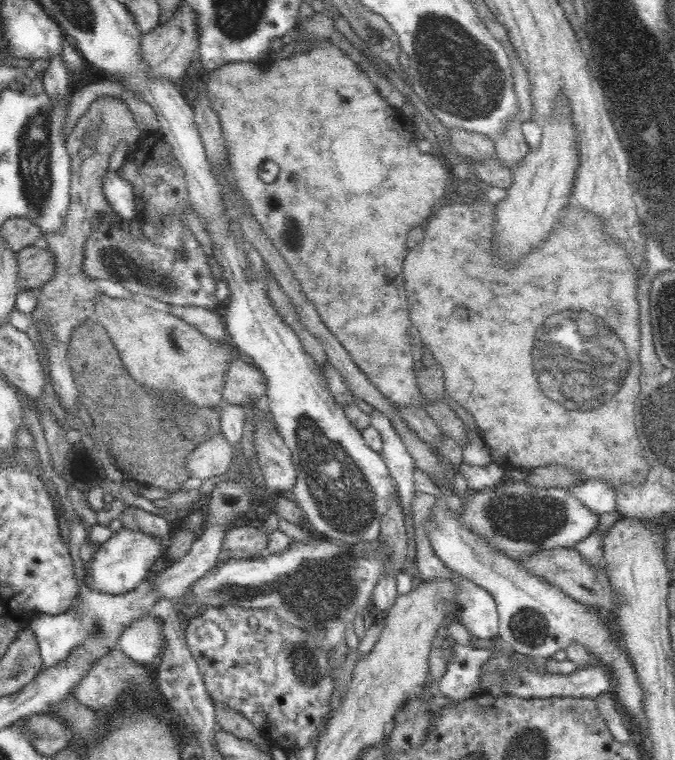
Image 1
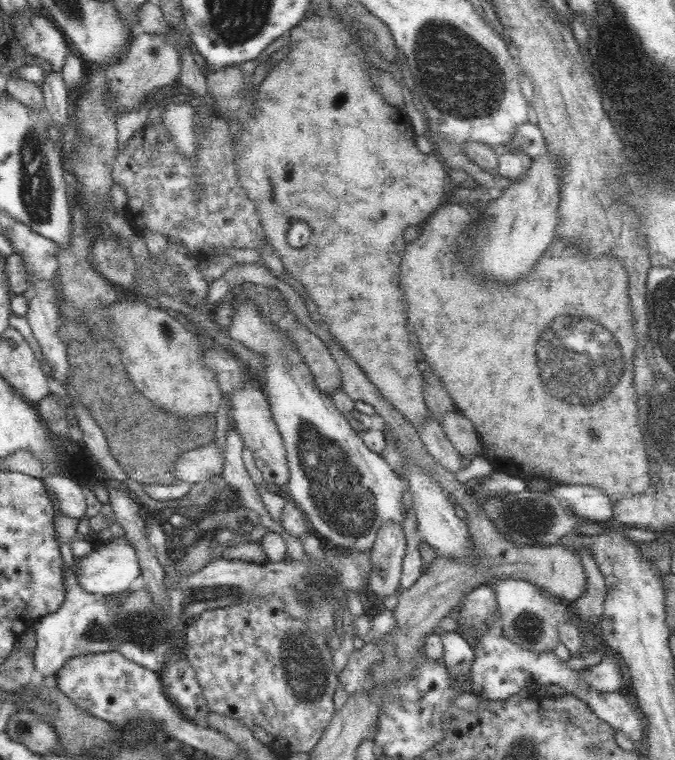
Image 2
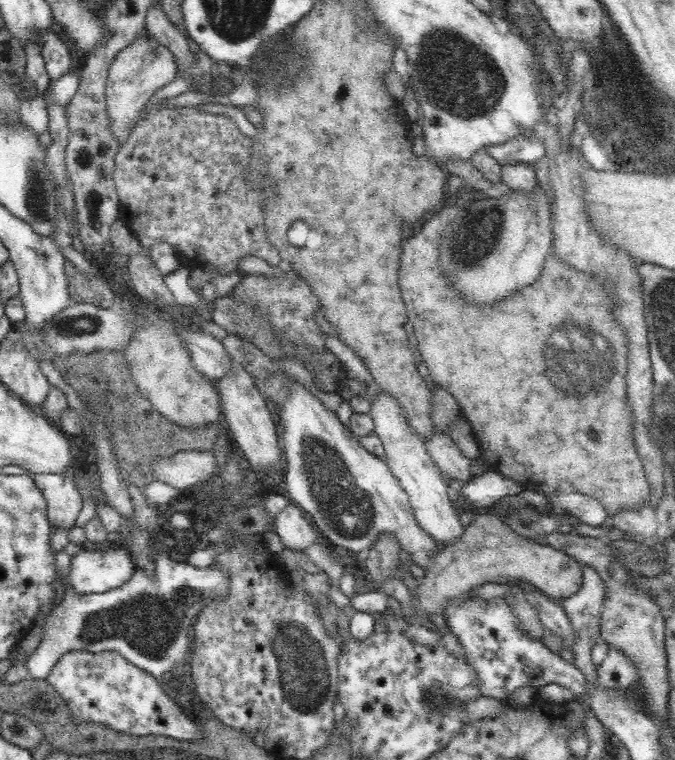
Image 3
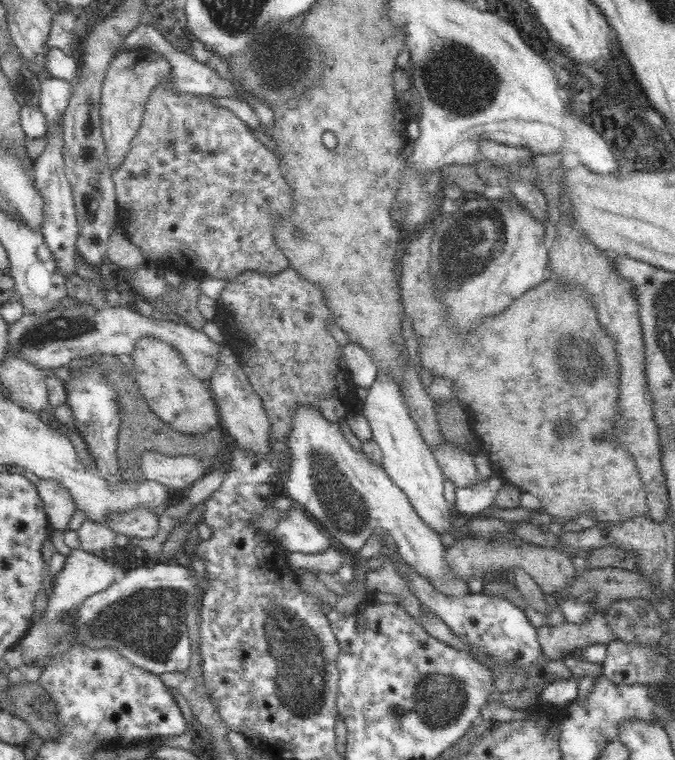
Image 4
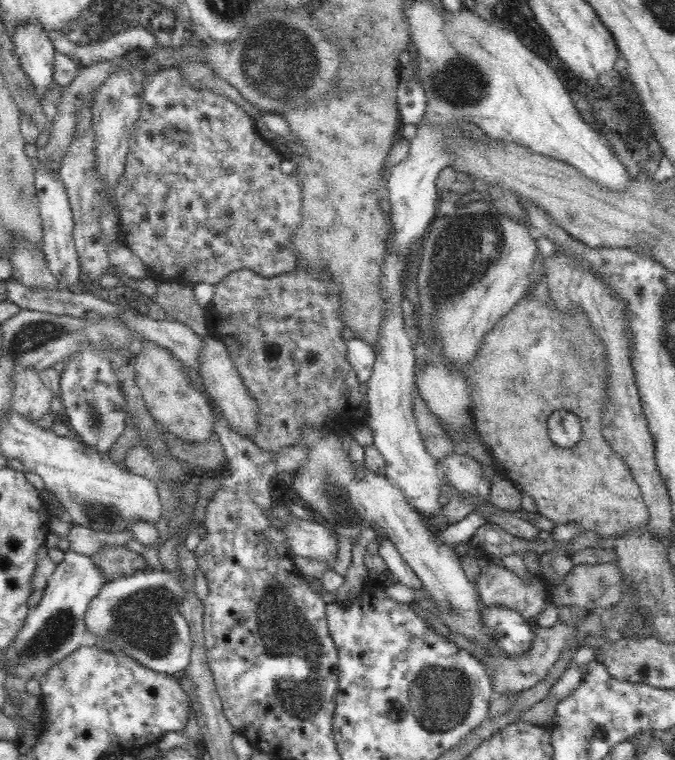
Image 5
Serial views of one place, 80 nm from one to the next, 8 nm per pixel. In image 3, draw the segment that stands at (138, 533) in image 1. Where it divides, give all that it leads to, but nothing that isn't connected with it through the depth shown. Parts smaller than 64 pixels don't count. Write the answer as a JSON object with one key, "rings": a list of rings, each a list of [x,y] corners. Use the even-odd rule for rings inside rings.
{"rings":[[[119,542],[110,544],[106,551],[84,548],[71,558],[67,584],[78,595],[104,593],[122,586],[136,568],[131,552],[123,549]]]}

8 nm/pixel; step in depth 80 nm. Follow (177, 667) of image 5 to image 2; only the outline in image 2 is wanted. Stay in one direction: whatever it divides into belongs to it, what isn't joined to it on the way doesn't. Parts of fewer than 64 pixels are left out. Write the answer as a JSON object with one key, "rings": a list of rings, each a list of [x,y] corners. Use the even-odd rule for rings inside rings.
{"rings":[[[46,486],[46,490],[48,490],[48,494],[50,494],[50,498],[52,498],[52,504],[54,504],[55,508],[55,517],[53,520],[53,525],[55,528],[55,533],[57,536],[57,541],[59,542],[60,548],[62,548],[62,558],[63,558],[63,567],[65,568],[65,575],[64,575],[64,586],[66,587],[66,599],[64,599],[64,604],[60,606],[60,610],[56,610],[54,614],[48,614],[46,617],[39,618],[39,620],[34,624],[34,628],[36,630],[36,647],[33,652],[34,654],[34,665],[36,665],[36,671],[42,673],[42,675],[48,679],[49,677],[53,677],[58,673],[58,670],[62,669],[62,666],[65,666],[66,662],[70,660],[70,658],[74,658],[74,656],[82,656],[83,654],[88,653],[100,653],[100,652],[106,652],[106,651],[118,651],[120,654],[122,654],[126,659],[136,662],[136,664],[154,672],[161,672],[165,668],[166,662],[169,660],[168,656],[170,656],[170,652],[176,648],[176,646],[184,646],[185,644],[185,626],[187,624],[190,624],[190,622],[198,619],[200,617],[200,614],[205,611],[211,611],[216,610],[218,608],[226,607],[230,604],[240,604],[240,602],[248,602],[250,598],[254,598],[256,596],[257,598],[280,598],[284,602],[285,612],[287,614],[290,614],[293,618],[298,618],[299,620],[304,620],[305,622],[308,622],[308,625],[310,626],[310,629],[313,632],[318,632],[325,640],[329,641],[332,636],[330,632],[334,630],[336,627],[337,621],[335,621],[335,617],[341,617],[343,615],[343,609],[344,607],[348,607],[348,590],[353,590],[354,593],[360,594],[362,590],[368,590],[367,586],[369,585],[369,570],[370,570],[370,561],[369,561],[369,550],[357,550],[357,548],[345,548],[345,551],[337,551],[336,547],[332,548],[330,550],[326,550],[326,560],[319,562],[314,561],[314,559],[310,559],[307,555],[305,555],[305,562],[300,561],[294,561],[290,557],[284,556],[282,560],[278,560],[278,562],[272,562],[271,560],[267,560],[264,563],[255,563],[255,562],[247,562],[240,559],[232,559],[232,560],[226,560],[223,558],[216,558],[215,560],[212,560],[208,563],[206,563],[202,568],[199,568],[198,570],[195,570],[193,573],[186,573],[185,575],[182,575],[181,577],[178,577],[176,579],[176,565],[175,561],[172,561],[169,557],[169,551],[164,547],[164,541],[166,540],[166,535],[164,535],[164,531],[162,527],[159,524],[158,517],[154,513],[150,512],[143,512],[143,518],[144,518],[144,525],[146,525],[146,533],[148,533],[148,540],[155,545],[155,549],[157,552],[157,559],[159,560],[159,563],[162,565],[162,568],[165,572],[165,585],[168,592],[168,605],[170,605],[170,612],[168,612],[168,616],[163,616],[161,613],[161,610],[159,610],[159,605],[154,603],[154,599],[152,599],[152,596],[146,591],[145,588],[141,588],[139,590],[130,590],[124,591],[124,594],[120,595],[94,595],[92,593],[86,592],[77,581],[77,578],[74,575],[74,570],[70,566],[73,562],[74,555],[72,554],[72,549],[70,548],[70,542],[79,539],[80,536],[78,534],[78,531],[76,531],[78,523],[80,519],[78,518],[70,518],[69,516],[66,516],[65,514],[62,514],[62,512],[59,511],[59,508],[57,508],[57,498],[53,496],[53,492],[49,490]]]}

